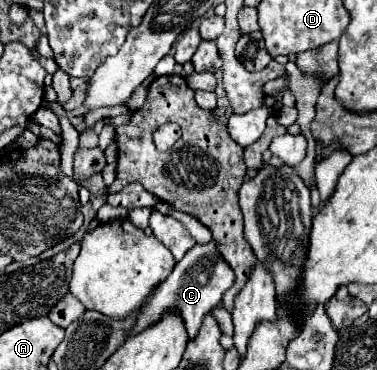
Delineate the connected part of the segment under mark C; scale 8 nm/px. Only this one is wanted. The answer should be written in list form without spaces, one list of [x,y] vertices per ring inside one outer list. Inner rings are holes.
[[[214,241],[208,245],[198,243],[194,249],[190,249],[186,253],[186,257],[180,263],[174,265],[174,271],[170,273],[170,277],[154,291],[148,305],[140,311],[136,325],[128,331],[128,337],[144,331],[152,323],[156,323],[164,313],[174,311],[184,321],[188,339],[194,339],[204,321],[204,315],[222,301],[222,295],[230,289],[232,281],[234,281],[234,273],[232,273],[232,269],[228,269],[228,265],[224,265],[224,257],[220,257],[216,243]]]

